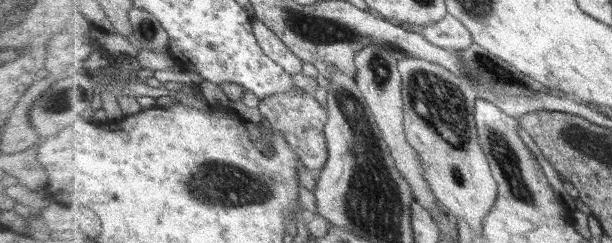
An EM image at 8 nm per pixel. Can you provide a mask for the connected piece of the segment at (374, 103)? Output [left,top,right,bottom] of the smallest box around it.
[354,45,438,210]

